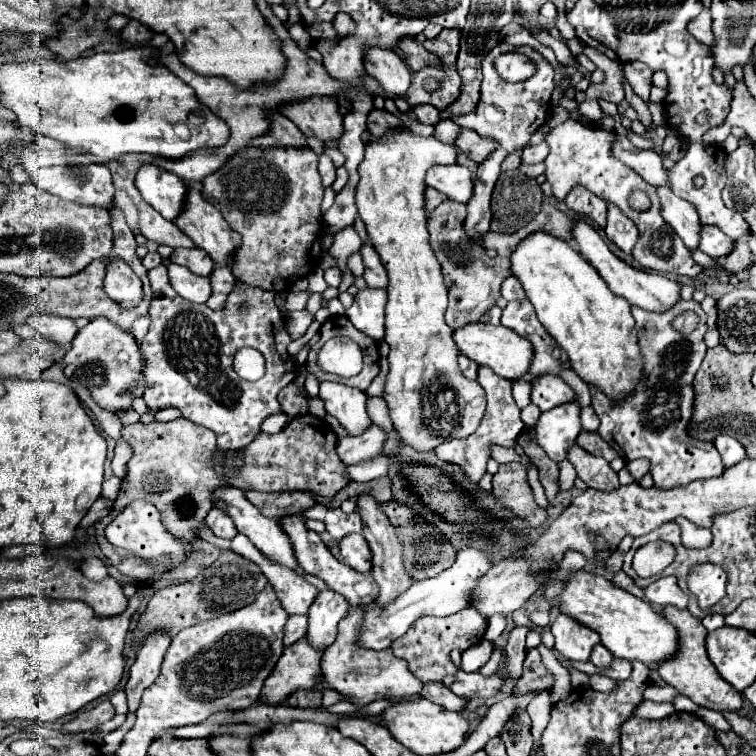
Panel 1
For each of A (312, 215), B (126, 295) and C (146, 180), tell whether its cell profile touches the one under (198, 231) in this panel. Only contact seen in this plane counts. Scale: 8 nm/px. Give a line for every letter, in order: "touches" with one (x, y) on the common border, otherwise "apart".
A: touches (227, 223)
B: apart
C: touches (184, 203)

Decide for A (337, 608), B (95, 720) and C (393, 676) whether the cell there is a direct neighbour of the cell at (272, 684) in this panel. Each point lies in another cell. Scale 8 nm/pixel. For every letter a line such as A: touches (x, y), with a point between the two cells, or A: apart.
A: touches (312, 646)
B: apart
C: touches (320, 664)

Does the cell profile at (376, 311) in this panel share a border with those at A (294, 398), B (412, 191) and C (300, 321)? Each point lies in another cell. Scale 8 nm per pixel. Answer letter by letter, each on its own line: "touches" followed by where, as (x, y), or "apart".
A: apart
B: touches (384, 314)
C: apart

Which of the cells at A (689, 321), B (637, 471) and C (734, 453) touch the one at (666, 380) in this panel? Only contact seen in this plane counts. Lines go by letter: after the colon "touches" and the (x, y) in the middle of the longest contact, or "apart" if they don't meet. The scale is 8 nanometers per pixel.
A: touches (682, 313)
B: touches (641, 458)
C: touches (719, 455)

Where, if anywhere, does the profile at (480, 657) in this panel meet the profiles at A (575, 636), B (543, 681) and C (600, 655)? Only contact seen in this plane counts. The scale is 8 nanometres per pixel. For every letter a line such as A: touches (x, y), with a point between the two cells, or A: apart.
A: apart
B: apart
C: apart

